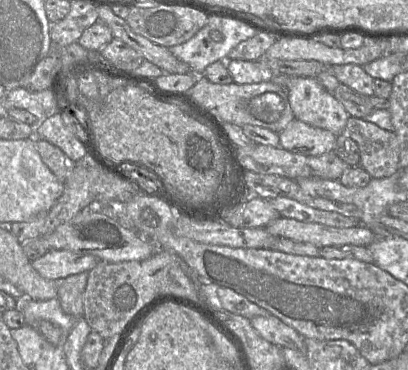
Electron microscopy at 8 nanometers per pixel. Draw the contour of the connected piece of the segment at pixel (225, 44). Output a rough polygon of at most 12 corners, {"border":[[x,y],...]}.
{"border":[[209,16],[191,39],[172,46],[193,74],[226,61],[235,46],[260,28]]}

